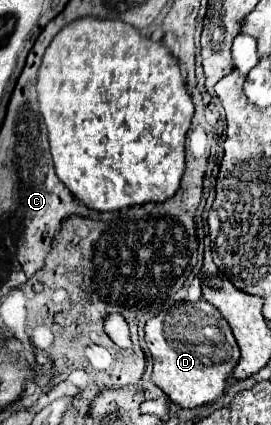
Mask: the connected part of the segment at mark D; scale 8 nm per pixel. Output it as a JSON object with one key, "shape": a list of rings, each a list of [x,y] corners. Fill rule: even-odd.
{"shape":[[[207,300],[177,304],[147,320],[145,342],[153,356],[153,382],[181,408],[197,408],[217,400],[239,362],[239,346],[227,320]]]}

